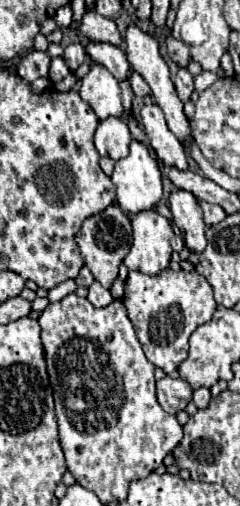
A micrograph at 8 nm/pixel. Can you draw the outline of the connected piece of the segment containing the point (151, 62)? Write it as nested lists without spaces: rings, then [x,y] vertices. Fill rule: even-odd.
[[[132,20],[132,22],[126,24],[124,38],[126,38],[126,56],[128,56],[128,62],[130,62],[132,70],[136,70],[148,82],[148,86],[152,88],[152,96],[154,96],[156,104],[162,108],[162,112],[166,116],[166,122],[168,122],[168,128],[178,136],[180,142],[186,142],[190,138],[190,122],[182,112],[182,102],[180,102],[180,98],[176,94],[176,88],[174,88],[174,82],[170,78],[170,68],[168,68],[164,56],[160,54],[158,40],[150,32],[142,30],[138,20]]]

